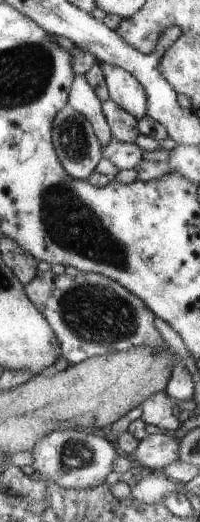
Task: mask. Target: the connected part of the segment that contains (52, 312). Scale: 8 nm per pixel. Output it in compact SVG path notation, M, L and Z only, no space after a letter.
M42 271L23 287L26 296L50 324L60 344L61 356L70 365L90 357L126 352L132 346L164 348L167 344L154 327L157 316L148 310L146 303L122 284L102 274L78 273L71 276Z

